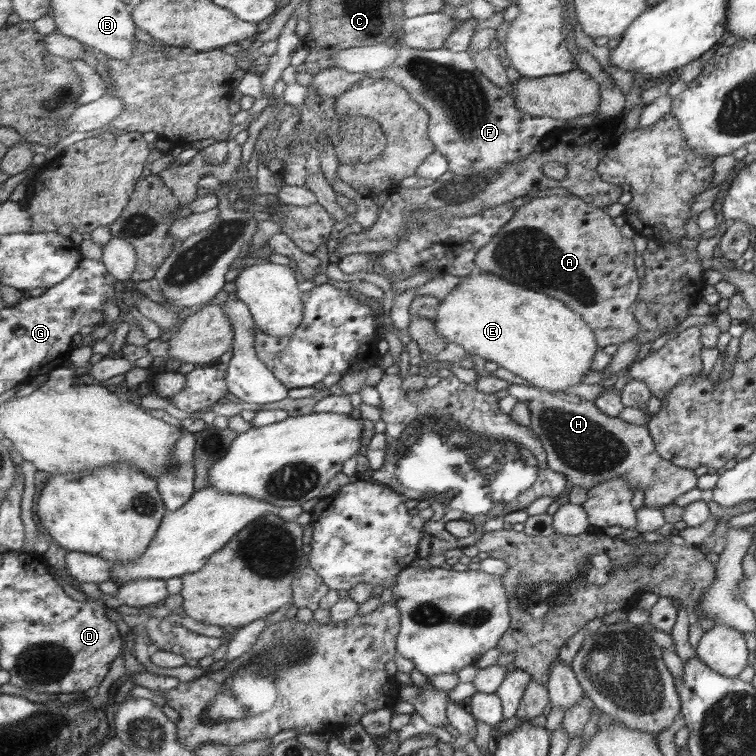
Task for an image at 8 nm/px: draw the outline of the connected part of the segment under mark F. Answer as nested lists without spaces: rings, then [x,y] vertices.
[[[398,44],[395,63],[382,72],[387,80],[405,87],[411,98],[428,112],[428,136],[436,146],[436,151],[446,155],[449,161],[448,172],[457,178],[472,178],[488,171],[502,170],[503,166],[532,153],[544,134],[551,134],[554,129],[567,124],[564,119],[532,117],[516,110],[515,100],[508,94],[508,89],[492,83],[475,66],[475,60],[468,50],[458,53],[446,48],[418,50]]]

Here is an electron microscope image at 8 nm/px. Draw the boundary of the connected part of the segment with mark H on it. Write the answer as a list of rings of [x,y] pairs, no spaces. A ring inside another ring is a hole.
[[[510,384],[508,394],[511,394],[518,401],[527,401],[530,407],[531,418],[530,428],[540,439],[544,451],[547,454],[547,464],[550,470],[562,473],[568,482],[590,490],[597,488],[600,484],[605,484],[614,477],[627,479],[628,485],[632,489],[639,488],[644,492],[644,507],[659,509],[660,506],[672,505],[678,497],[696,488],[698,476],[694,474],[694,469],[676,466],[654,450],[654,441],[648,428],[644,425],[630,424],[612,415],[604,414],[594,401],[582,399],[575,394],[568,394],[562,391],[548,392],[538,387]]]

